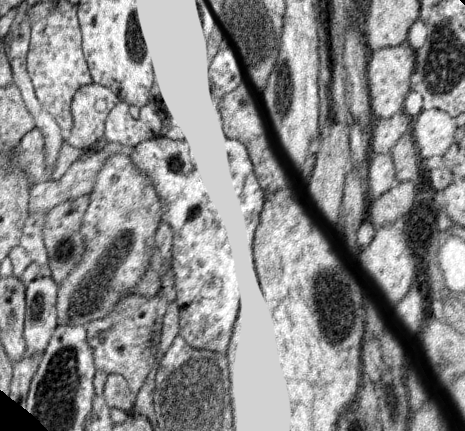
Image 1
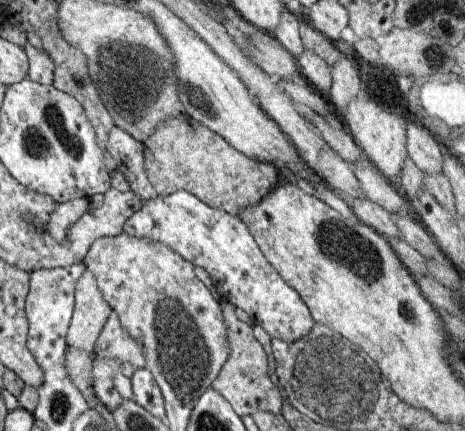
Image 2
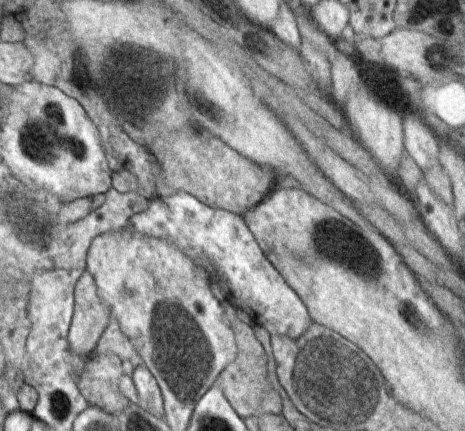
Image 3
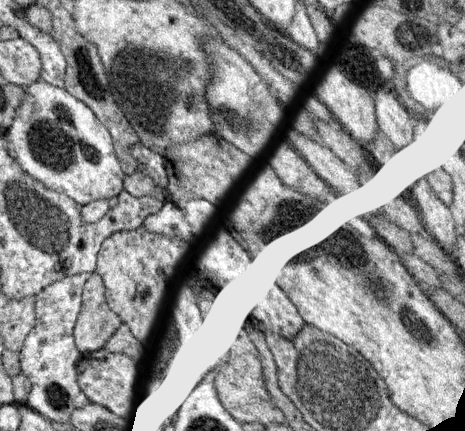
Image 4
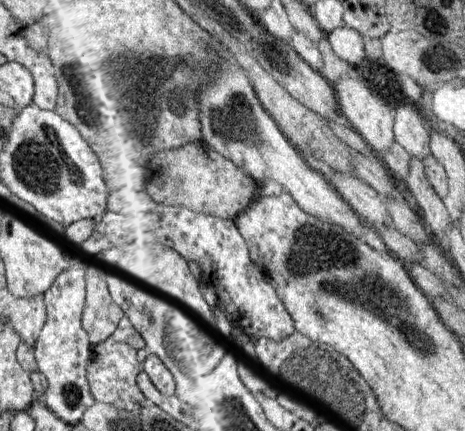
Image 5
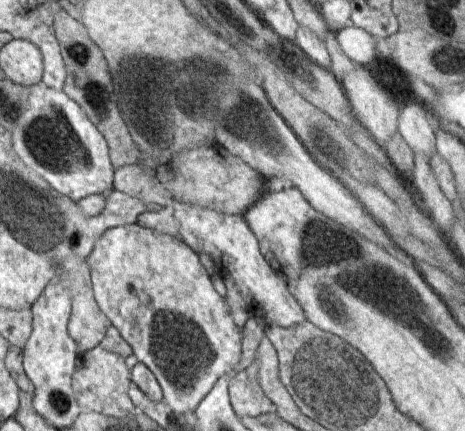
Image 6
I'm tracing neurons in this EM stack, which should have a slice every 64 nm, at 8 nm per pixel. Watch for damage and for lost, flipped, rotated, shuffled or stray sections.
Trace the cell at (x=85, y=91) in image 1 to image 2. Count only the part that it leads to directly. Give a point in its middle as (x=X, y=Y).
(x=65, y=215)

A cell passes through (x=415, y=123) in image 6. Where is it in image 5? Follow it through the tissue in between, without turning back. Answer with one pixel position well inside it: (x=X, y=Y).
(x=409, y=132)

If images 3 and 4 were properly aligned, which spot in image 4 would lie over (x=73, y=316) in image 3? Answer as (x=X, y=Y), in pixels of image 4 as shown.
(x=79, y=315)

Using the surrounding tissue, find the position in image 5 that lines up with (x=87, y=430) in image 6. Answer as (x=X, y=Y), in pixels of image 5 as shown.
(x=98, y=424)

